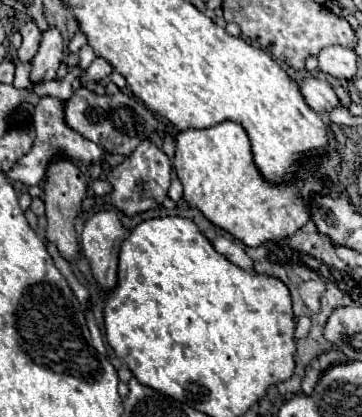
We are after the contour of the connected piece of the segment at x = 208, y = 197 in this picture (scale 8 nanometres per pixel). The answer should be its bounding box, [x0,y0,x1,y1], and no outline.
[172,122,340,246]

